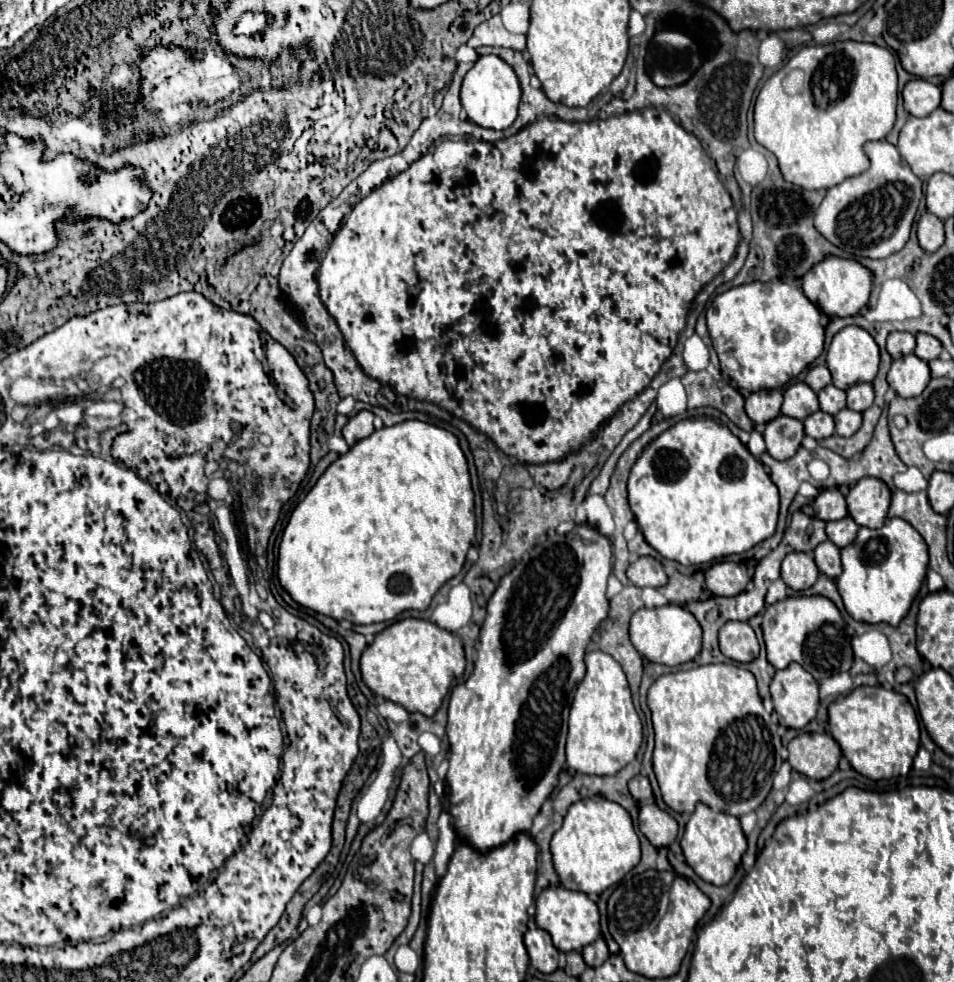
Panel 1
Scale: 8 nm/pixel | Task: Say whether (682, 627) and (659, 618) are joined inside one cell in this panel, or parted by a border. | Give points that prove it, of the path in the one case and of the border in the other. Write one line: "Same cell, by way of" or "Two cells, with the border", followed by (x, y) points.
Same cell, by way of (671, 626)

